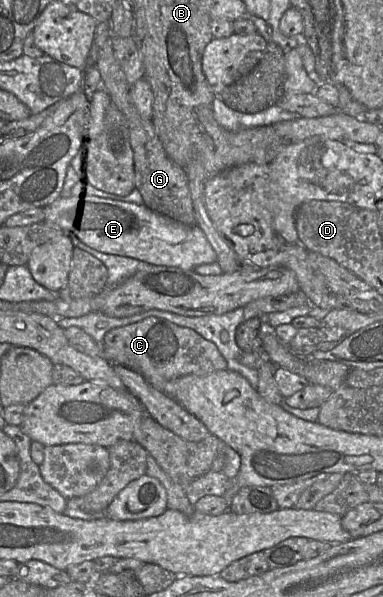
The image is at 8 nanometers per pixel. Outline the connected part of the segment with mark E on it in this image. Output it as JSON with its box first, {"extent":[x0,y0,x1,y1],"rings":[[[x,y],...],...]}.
{"extent":[43,196,217,270],"rings":[[[60,196],[43,210],[44,222],[58,227],[64,234],[73,236],[103,253],[184,270],[194,270],[199,265],[217,262],[217,255],[199,226],[184,225],[149,209],[144,204],[91,196]]]}

